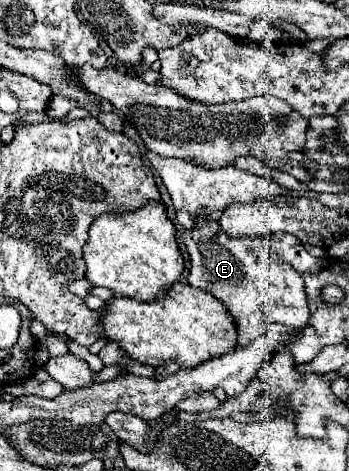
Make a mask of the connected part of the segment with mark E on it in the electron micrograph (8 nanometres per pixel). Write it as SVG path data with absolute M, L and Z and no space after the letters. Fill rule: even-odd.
M205 220L195 230L183 234L183 242L191 258L191 270L187 276L189 284L201 286L209 294L213 294L217 300L221 300L227 308L227 314L233 318L233 324L237 328L237 346L233 350L247 348L257 336L261 336L267 330L267 324L283 324L289 330L303 330L307 326L309 306L307 306L307 298L303 290L303 278L285 262L271 258L267 250L267 238L233 238L231 240L227 238L227 234L223 234L221 226L215 220Z

